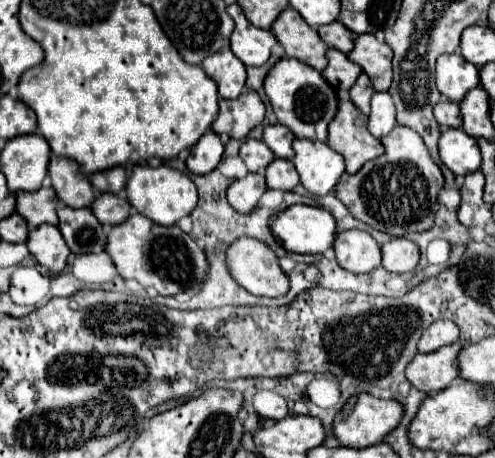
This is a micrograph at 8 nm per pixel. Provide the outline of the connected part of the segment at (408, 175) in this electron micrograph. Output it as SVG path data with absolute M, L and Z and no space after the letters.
M396 126L388 136L382 138L382 144L386 146L386 152L380 158L366 162L356 174L344 172L336 184L336 196L344 202L354 218L392 236L432 228L436 198L444 186L440 166L436 174L436 162L430 158L420 134L412 132L412 128Z

